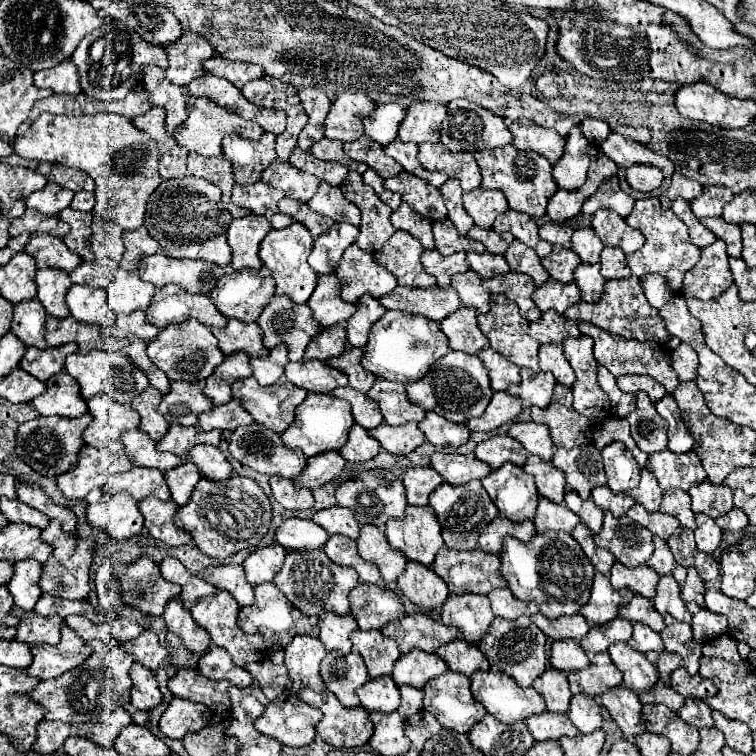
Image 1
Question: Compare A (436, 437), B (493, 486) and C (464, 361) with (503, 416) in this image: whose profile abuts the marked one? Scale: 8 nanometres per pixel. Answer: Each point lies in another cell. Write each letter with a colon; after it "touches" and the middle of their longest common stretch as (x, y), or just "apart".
A: touches (467, 427)
B: apart
C: touches (484, 411)

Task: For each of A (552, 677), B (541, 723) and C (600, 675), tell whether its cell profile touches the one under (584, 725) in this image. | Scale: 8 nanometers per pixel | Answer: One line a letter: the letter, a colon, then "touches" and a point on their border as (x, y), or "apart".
A: touches (569, 704)
B: touches (572, 723)
C: touches (585, 695)

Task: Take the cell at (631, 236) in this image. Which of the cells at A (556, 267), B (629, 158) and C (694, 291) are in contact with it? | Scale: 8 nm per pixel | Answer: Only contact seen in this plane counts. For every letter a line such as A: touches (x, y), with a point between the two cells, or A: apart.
A: apart
B: apart
C: apart

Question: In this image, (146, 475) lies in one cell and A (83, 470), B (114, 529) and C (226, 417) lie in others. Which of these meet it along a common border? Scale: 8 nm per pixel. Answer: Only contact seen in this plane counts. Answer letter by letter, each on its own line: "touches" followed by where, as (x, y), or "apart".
A: touches (116, 474)
B: touches (123, 491)
C: apart

